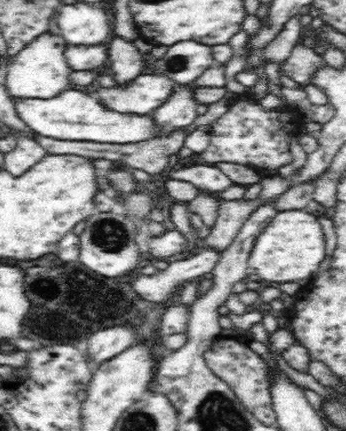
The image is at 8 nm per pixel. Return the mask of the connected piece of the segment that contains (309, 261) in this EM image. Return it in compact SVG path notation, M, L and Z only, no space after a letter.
M303 210L278 212L256 238L248 257L248 269L260 275L263 284L290 283L310 277L324 259L324 233L317 217Z

